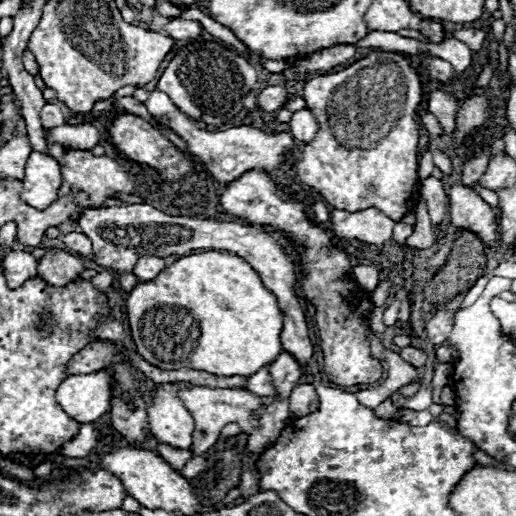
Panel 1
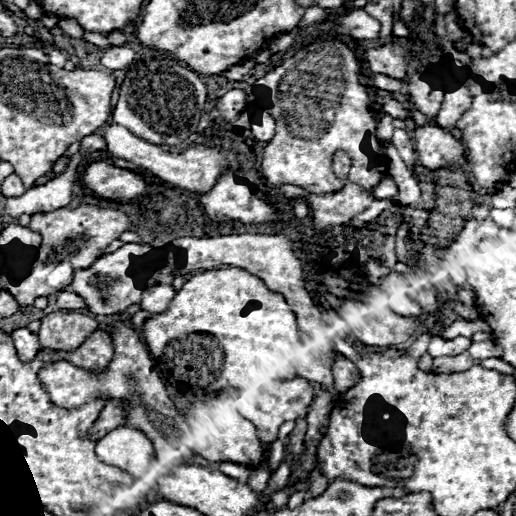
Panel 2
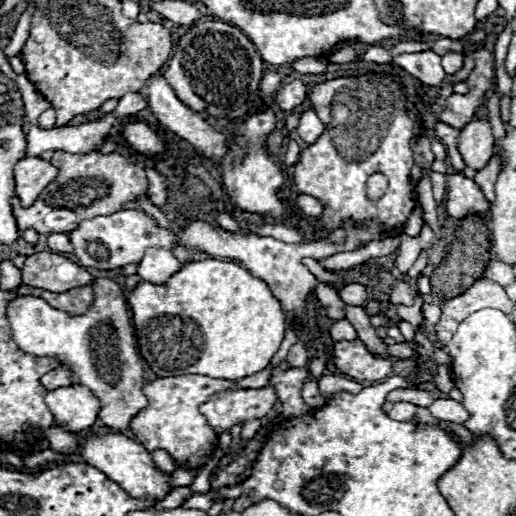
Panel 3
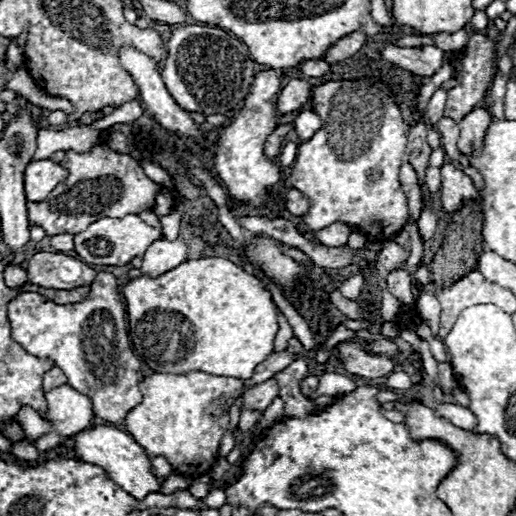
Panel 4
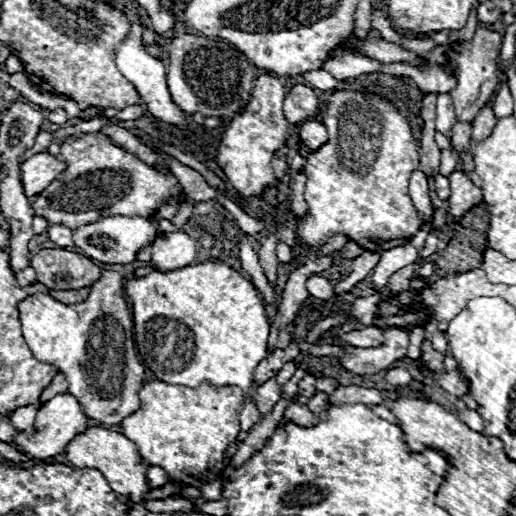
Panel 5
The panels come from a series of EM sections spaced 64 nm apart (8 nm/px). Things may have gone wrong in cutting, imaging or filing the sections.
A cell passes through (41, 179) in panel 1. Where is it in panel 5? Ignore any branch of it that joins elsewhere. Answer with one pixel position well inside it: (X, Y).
(38, 172)

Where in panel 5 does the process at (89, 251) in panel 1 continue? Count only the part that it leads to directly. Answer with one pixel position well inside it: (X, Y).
(62, 235)

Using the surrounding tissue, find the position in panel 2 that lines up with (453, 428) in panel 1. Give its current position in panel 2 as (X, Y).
(496, 362)

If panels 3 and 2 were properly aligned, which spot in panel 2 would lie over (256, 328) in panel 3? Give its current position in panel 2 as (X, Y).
(266, 326)

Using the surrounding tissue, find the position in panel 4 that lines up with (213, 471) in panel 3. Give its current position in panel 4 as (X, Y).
(213, 470)

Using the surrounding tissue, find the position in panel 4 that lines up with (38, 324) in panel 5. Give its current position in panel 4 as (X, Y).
(27, 323)

